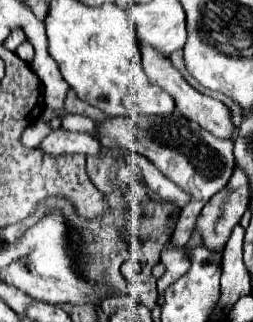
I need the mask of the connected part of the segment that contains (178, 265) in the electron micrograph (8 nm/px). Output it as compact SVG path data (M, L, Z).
M164 246L162 250L162 264L166 266L166 274L158 280L158 304L164 304L164 292L170 284L174 284L180 276L184 276L190 270L190 258L186 248L172 248Z

